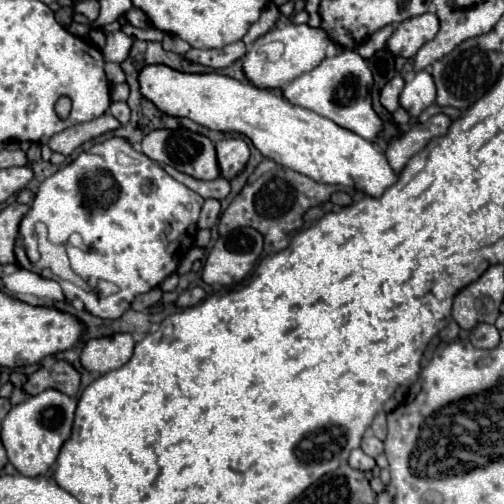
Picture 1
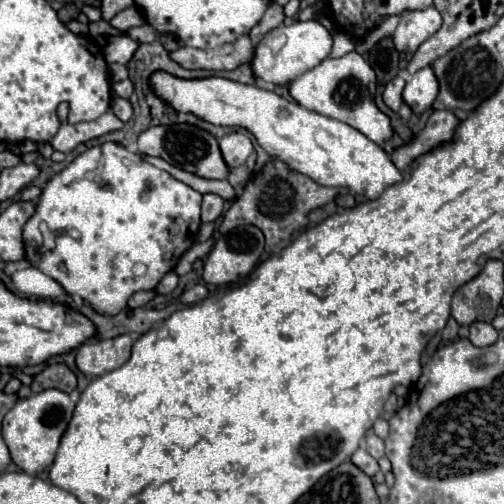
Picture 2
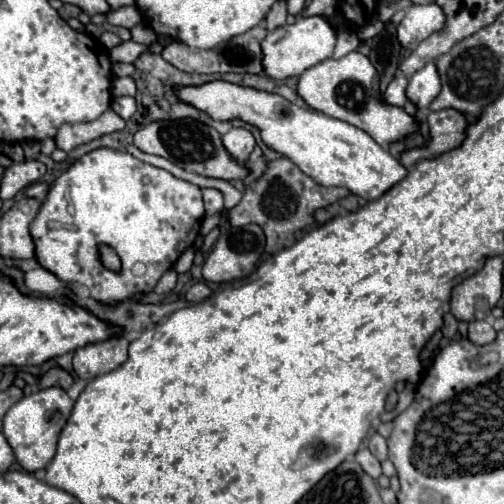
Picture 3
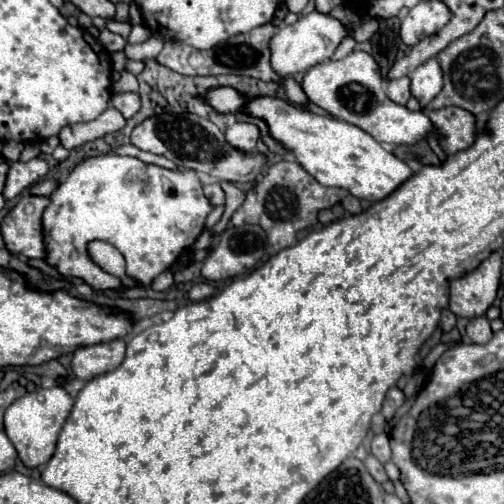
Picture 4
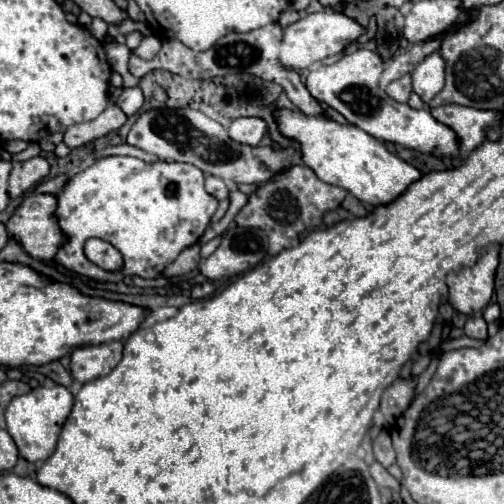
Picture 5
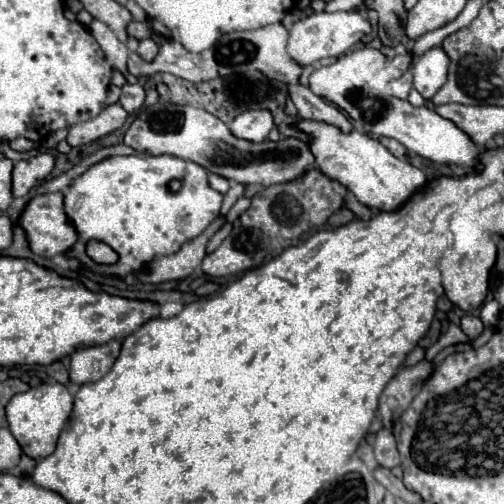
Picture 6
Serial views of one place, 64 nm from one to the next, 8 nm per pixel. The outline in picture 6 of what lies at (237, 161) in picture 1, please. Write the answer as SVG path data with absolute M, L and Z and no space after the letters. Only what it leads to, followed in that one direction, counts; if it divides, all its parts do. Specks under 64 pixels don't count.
M250 110L236 116L228 126L232 134L242 140L262 142L268 136L268 132L274 128L274 122L268 110Z

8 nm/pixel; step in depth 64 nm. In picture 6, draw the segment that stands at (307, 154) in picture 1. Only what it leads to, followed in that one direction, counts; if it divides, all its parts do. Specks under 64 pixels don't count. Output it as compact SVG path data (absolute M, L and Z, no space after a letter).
M300 118L294 128L308 134L308 144L316 160L316 168L330 180L346 186L362 204L372 210L396 210L402 202L406 202L416 190L426 184L426 176L422 170L390 154L376 138L366 132L342 132L338 126L306 118Z

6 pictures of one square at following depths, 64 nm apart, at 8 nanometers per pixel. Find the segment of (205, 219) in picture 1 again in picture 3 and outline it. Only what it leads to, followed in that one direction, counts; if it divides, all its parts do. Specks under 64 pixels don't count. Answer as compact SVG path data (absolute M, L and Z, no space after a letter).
M212 188L204 190L204 210L206 210L206 218L224 210L224 198L218 190Z

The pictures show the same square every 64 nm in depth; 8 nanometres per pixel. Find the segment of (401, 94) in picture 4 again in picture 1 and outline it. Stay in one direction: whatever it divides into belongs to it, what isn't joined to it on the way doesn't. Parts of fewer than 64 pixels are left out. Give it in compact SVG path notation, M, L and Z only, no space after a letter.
M394 76L382 90L380 90L380 104L388 110L388 112L394 112L400 104L398 104L398 96L404 88L404 80L402 76Z

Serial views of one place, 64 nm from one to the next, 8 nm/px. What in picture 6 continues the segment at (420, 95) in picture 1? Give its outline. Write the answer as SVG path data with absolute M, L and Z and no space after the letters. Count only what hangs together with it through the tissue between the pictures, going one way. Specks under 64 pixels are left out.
M430 48L424 52L416 64L414 64L414 88L424 96L424 100L430 100L446 80L448 70L448 56L442 48Z

